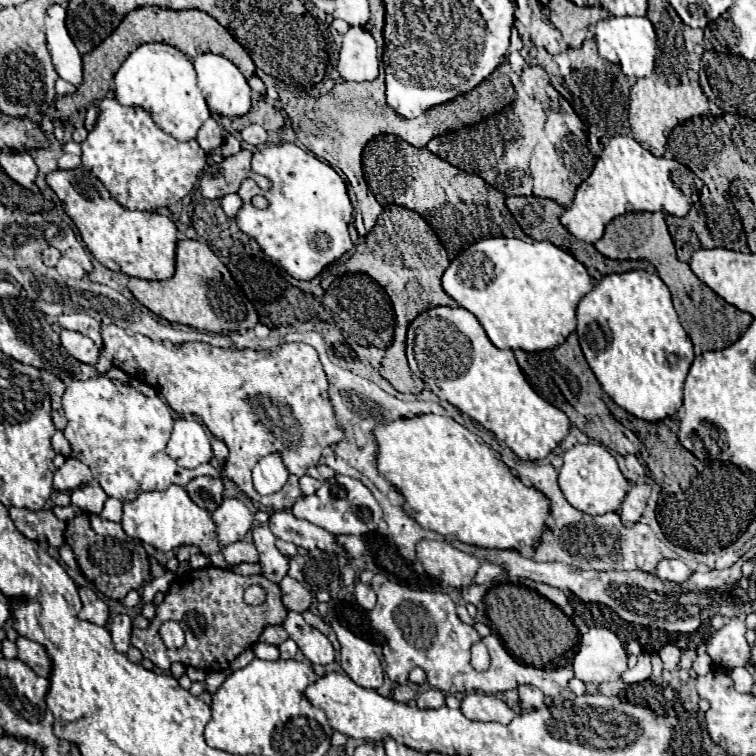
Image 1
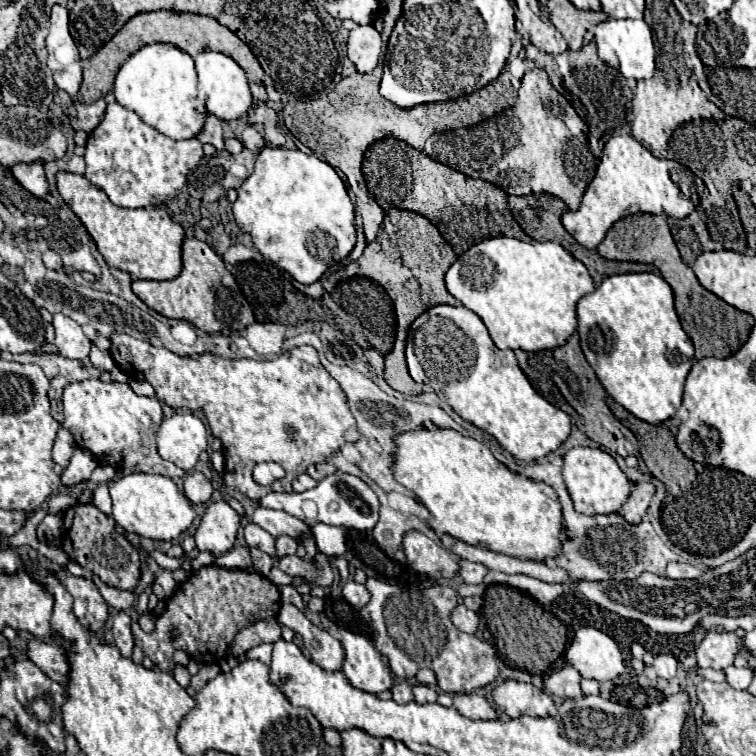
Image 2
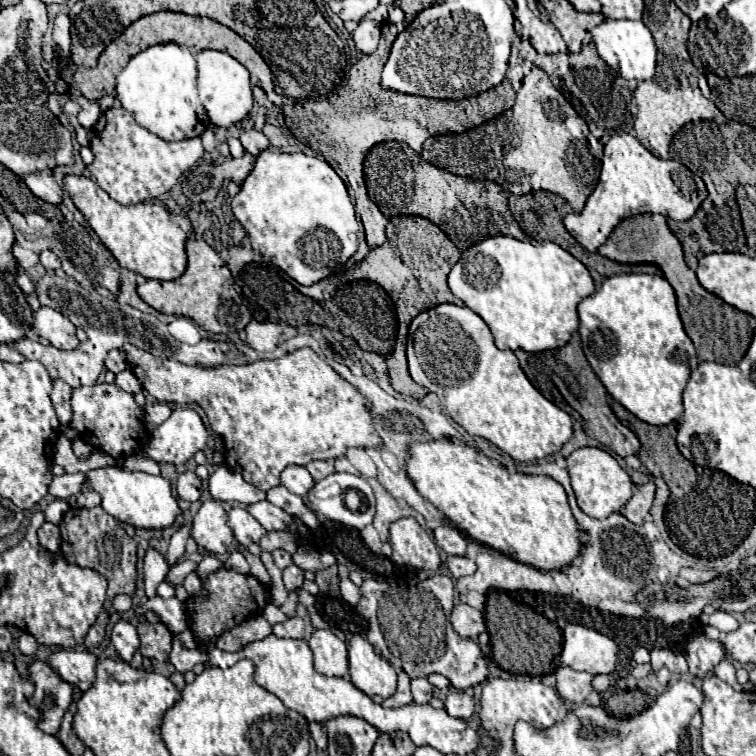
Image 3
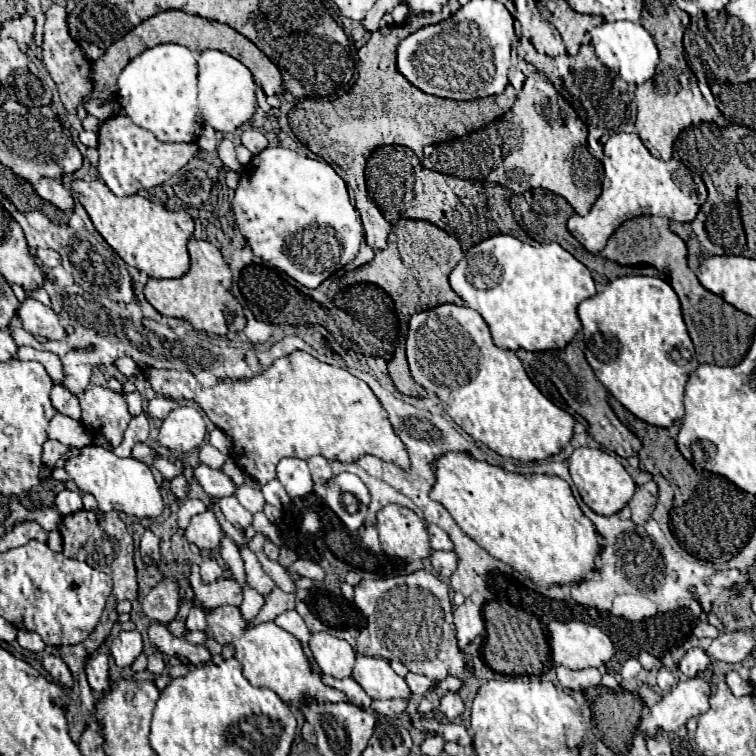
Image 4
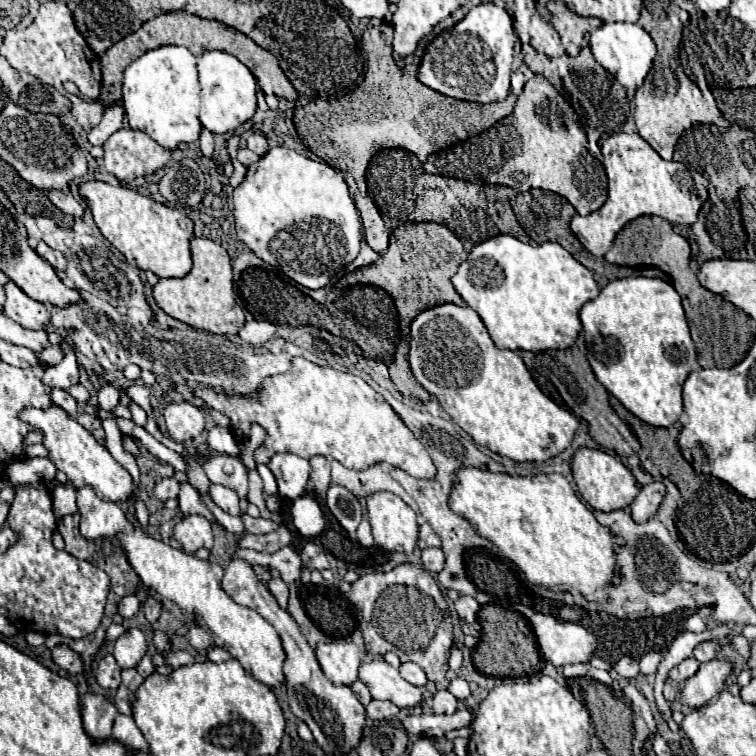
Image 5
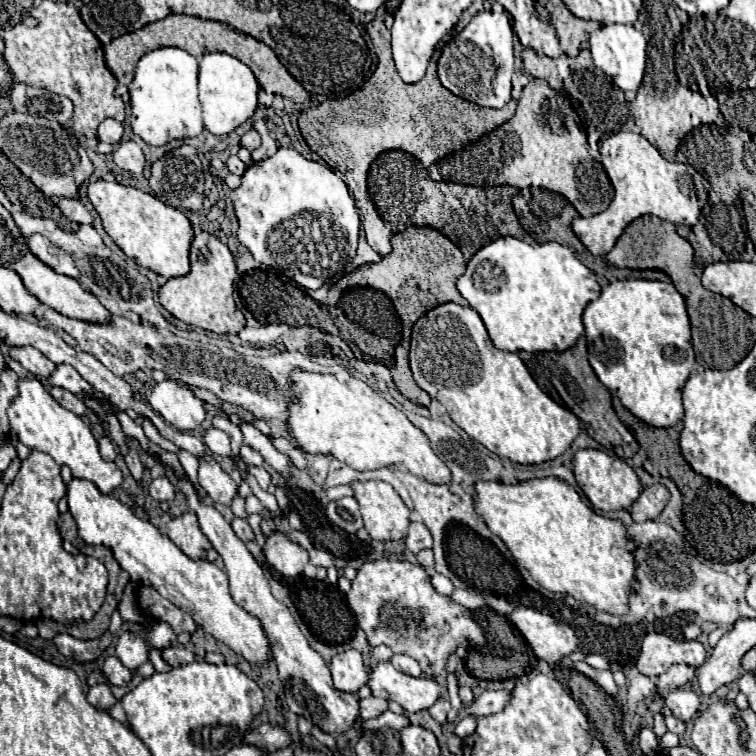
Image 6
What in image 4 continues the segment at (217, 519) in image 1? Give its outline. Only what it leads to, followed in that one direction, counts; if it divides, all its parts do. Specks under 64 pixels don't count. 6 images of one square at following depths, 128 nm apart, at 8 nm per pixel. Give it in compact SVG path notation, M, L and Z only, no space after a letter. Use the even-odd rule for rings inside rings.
M210 510L194 516L188 528L184 530L184 538L204 550L216 548L220 544L220 536L222 536L222 528Z

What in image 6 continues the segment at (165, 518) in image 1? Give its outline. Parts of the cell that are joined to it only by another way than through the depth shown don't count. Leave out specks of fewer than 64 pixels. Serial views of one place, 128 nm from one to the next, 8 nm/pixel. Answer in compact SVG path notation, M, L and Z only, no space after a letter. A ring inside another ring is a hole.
M18 378L18 394L16 400L12 400L8 408L8 420L12 432L18 436L18 440L30 448L36 448L40 452L50 454L60 466L66 464L72 468L72 476L86 478L94 482L100 492L108 494L114 488L122 484L122 472L114 462L104 462L98 452L98 444L90 432L90 428L84 424L84 420L70 410L62 408L50 392L44 388L44 384L36 378Z

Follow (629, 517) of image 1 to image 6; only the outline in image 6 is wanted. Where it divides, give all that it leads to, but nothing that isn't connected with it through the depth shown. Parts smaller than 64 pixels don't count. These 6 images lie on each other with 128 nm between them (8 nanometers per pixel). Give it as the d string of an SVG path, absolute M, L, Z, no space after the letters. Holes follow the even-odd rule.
M652 484L642 490L640 498L634 502L630 514L634 522L646 522L646 520L656 520L660 512L664 510L666 502L670 498L670 492L662 484Z

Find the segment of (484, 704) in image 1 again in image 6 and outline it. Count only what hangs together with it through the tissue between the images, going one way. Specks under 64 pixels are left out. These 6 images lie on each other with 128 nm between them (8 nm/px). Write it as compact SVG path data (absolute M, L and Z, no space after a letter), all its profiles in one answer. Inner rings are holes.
M440 698L440 700L436 700L436 704L434 704L428 712L430 712L430 716L432 716L438 724L446 724L446 714L448 714L448 710L450 710L450 702L444 700L444 698Z

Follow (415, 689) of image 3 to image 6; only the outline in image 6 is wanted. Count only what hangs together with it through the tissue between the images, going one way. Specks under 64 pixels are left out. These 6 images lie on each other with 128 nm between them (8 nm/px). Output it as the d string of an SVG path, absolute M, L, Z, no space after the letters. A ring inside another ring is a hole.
M394 654L394 656L390 658L390 662L392 662L392 666L394 666L396 670L400 670L400 672L404 672L404 674L410 674L410 676L420 676L420 674L422 674L418 662L412 660L410 656Z

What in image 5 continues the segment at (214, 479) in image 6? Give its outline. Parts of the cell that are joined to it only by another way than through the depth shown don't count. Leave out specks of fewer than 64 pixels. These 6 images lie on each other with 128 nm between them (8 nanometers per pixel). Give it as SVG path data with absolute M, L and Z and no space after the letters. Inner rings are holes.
M210 484L210 496L212 500L228 514L238 516L240 514L240 506L238 506L238 496L232 488L224 488L220 484Z

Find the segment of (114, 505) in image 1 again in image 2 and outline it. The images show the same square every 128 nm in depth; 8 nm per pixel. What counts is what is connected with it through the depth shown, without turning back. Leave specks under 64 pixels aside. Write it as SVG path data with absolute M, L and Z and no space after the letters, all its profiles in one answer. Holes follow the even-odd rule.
M98 484L94 488L94 492L92 492L92 504L96 504L106 514L112 512L112 500L110 500L110 494L108 494L106 484Z

